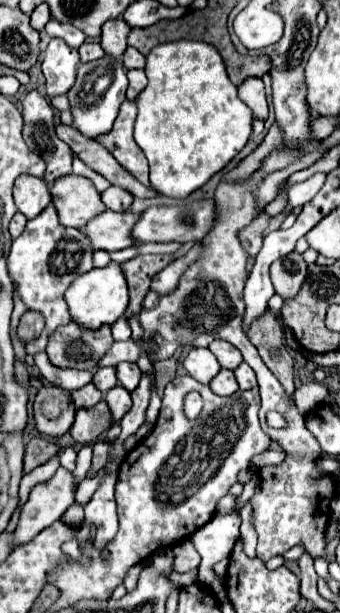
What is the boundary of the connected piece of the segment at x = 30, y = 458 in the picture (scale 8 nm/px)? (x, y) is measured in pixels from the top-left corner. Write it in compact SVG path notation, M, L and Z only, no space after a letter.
M32 438L26 446L26 454L24 454L24 472L32 472L36 466L48 462L54 454L56 454L58 446L48 442L46 438Z

